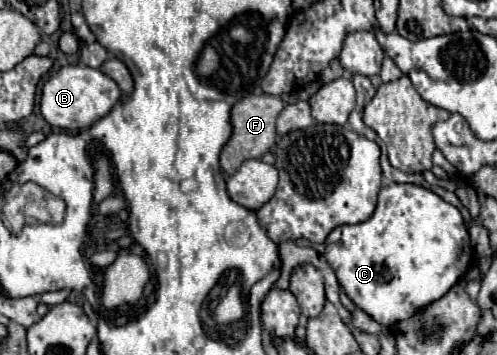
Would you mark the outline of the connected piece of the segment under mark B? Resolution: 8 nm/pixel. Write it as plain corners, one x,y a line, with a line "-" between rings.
68,65
54,73
42,87
40,109
44,119
60,129
80,131
92,127
98,119
102,119
122,97
122,91
114,79
110,79
100,69
92,69
88,65

